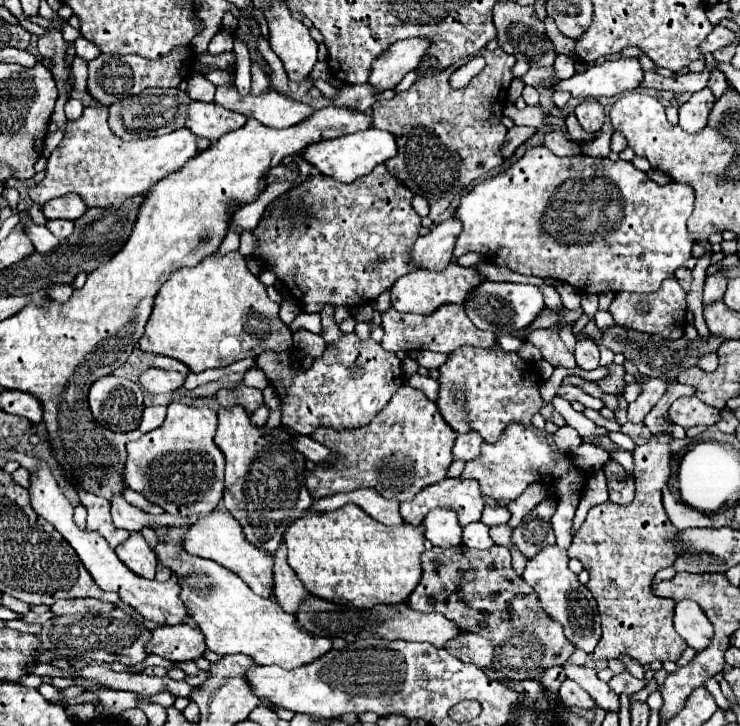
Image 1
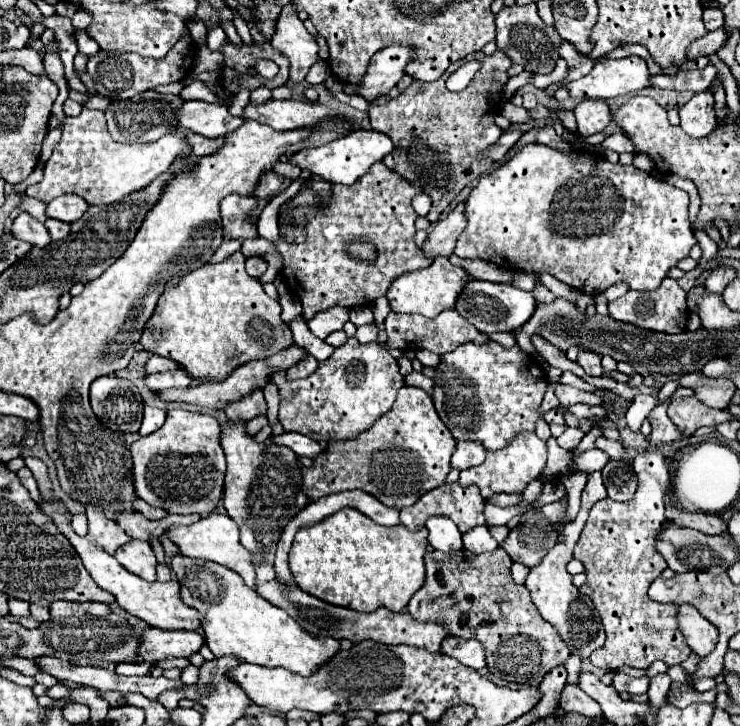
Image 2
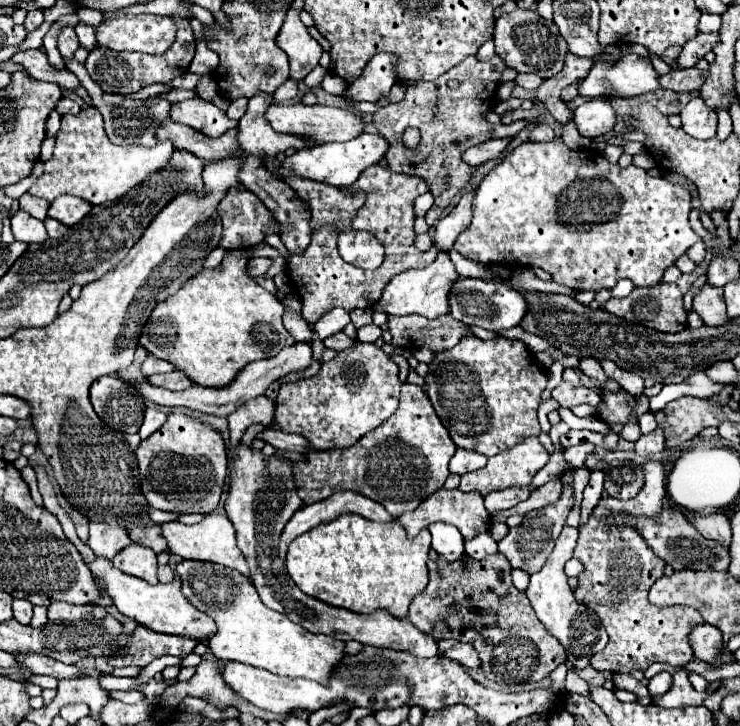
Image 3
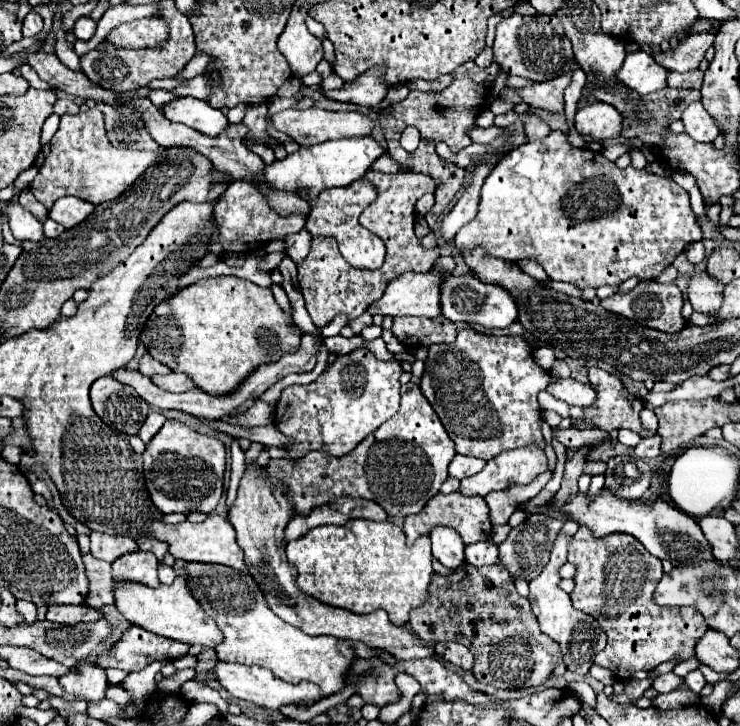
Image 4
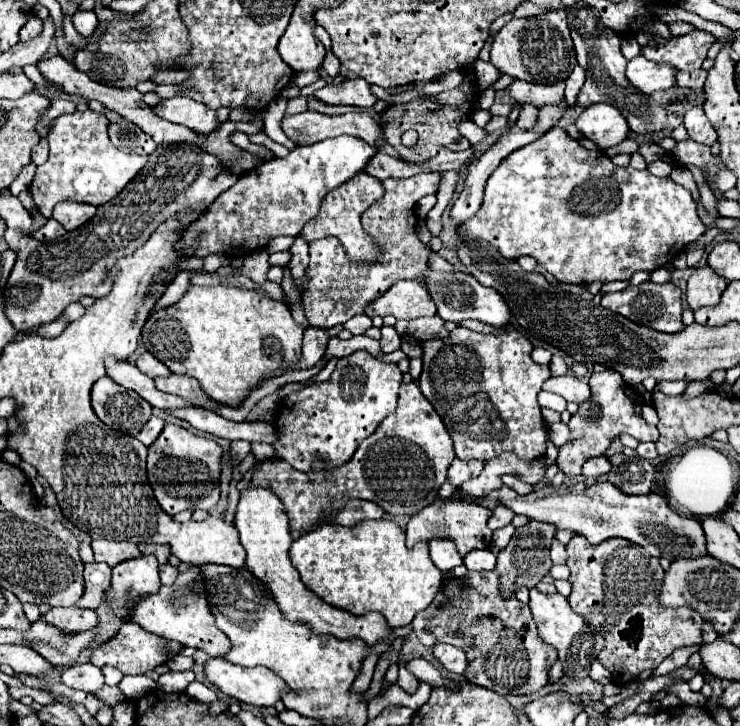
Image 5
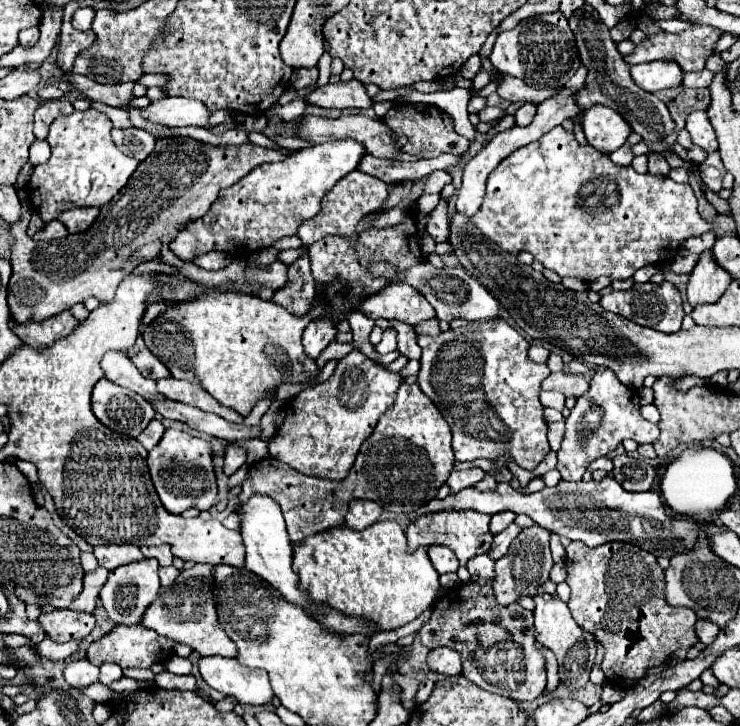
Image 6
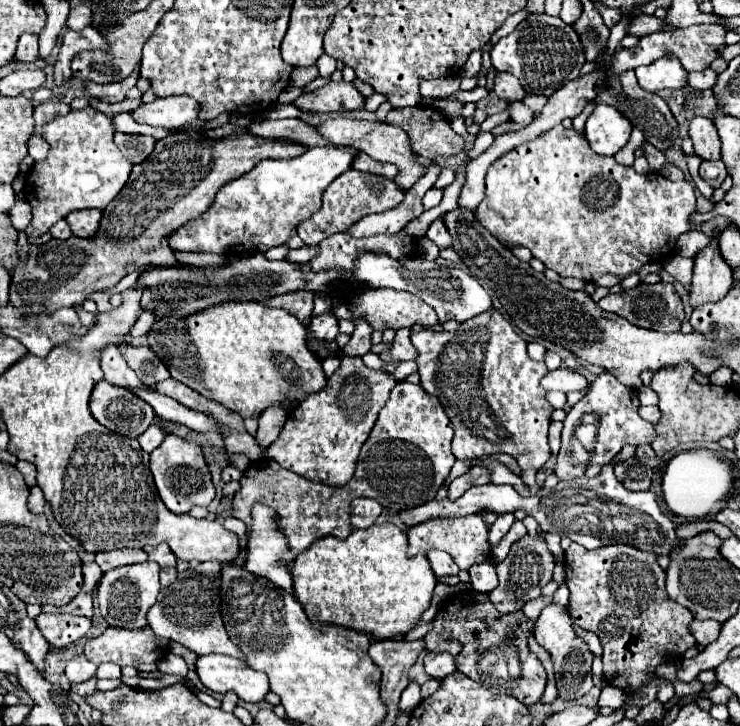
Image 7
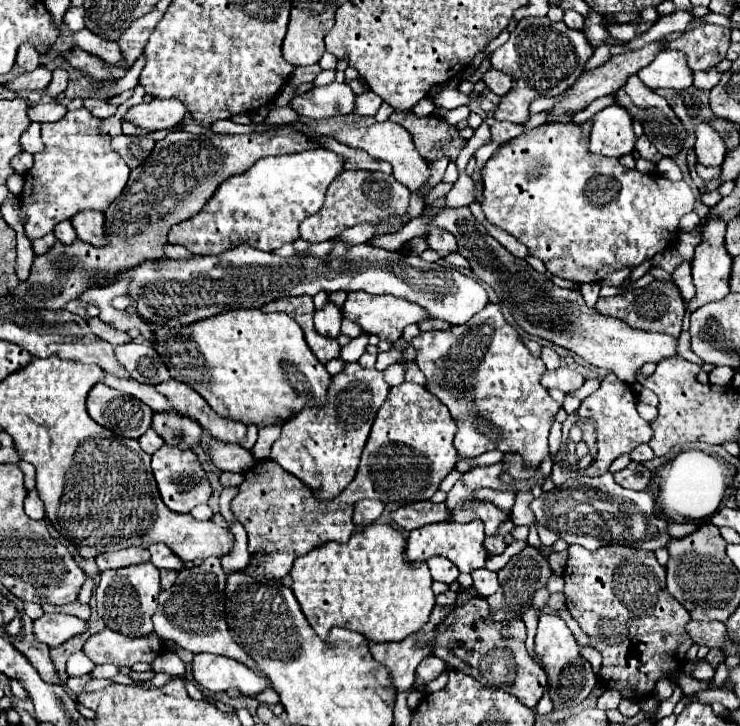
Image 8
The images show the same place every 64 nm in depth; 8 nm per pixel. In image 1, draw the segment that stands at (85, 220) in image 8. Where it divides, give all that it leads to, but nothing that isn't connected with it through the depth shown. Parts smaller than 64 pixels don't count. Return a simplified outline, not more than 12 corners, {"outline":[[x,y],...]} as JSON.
{"outline":[[78,194],[44,204],[44,216],[78,220],[86,204]]}

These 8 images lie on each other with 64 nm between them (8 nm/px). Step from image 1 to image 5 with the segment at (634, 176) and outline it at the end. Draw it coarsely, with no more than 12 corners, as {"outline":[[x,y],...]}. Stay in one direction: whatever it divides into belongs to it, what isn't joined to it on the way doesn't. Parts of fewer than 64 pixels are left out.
{"outline":[[560,126],[466,222],[558,282],[630,280],[708,226],[672,178]]}

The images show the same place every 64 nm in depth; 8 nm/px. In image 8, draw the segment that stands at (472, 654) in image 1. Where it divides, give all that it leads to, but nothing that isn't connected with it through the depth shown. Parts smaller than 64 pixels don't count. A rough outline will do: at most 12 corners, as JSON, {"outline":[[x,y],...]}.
{"outline":[[436,656],[422,660],[416,678],[436,680],[448,664]]}

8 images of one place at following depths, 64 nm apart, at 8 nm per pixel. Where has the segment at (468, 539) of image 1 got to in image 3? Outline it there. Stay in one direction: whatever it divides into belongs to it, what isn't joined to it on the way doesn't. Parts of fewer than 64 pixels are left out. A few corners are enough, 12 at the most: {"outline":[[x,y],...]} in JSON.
{"outline":[[490,532],[466,540],[466,554],[484,560],[498,552]]}

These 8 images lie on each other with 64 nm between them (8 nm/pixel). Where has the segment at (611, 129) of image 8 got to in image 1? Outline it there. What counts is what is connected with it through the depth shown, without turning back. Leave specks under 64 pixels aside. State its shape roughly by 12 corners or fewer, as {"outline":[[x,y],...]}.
{"outline":[[598,100],[576,106],[584,132],[598,132],[604,124],[604,106]]}

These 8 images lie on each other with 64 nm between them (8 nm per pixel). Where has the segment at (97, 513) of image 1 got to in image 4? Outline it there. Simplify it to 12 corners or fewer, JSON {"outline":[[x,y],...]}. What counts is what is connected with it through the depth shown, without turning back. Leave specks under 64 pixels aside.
{"outline":[[92,532],[92,556],[114,562],[138,550],[128,536]]}

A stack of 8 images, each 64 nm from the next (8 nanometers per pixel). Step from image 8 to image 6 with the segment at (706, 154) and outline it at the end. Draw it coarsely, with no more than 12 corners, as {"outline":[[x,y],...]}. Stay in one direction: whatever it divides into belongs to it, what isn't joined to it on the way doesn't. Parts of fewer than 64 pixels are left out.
{"outline":[[706,112],[688,116],[686,130],[704,152],[716,152],[716,132]]}

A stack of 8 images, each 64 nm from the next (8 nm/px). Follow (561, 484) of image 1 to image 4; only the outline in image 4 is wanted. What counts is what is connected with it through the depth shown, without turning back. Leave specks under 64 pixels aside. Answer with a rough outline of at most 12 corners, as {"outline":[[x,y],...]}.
{"outline":[[536,446],[506,450],[460,482],[464,496],[527,485],[548,469]]}

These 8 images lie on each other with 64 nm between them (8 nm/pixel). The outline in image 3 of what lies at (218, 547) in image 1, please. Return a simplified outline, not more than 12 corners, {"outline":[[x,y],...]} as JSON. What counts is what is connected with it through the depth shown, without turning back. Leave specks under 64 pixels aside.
{"outline":[[226,516],[160,524],[172,554],[250,576]]}

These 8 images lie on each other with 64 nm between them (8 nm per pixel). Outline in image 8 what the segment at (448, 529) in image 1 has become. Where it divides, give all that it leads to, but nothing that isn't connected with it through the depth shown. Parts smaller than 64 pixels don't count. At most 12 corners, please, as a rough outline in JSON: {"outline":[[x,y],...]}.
{"outline":[[434,556],[426,564],[432,578],[452,584],[460,574],[444,556]]}

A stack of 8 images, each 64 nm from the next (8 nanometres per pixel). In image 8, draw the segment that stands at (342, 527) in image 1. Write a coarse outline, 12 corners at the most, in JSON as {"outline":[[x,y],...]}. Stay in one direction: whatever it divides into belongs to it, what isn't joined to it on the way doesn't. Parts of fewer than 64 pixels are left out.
{"outline":[[388,524],[294,560],[316,634],[400,642],[434,608]]}

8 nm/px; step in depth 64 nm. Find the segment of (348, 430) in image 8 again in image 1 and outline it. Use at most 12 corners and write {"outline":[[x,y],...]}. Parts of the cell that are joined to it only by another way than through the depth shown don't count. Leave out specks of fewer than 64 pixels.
{"outline":[[344,334],[294,374],[256,364],[282,426],[352,430],[404,384],[396,354]]}

